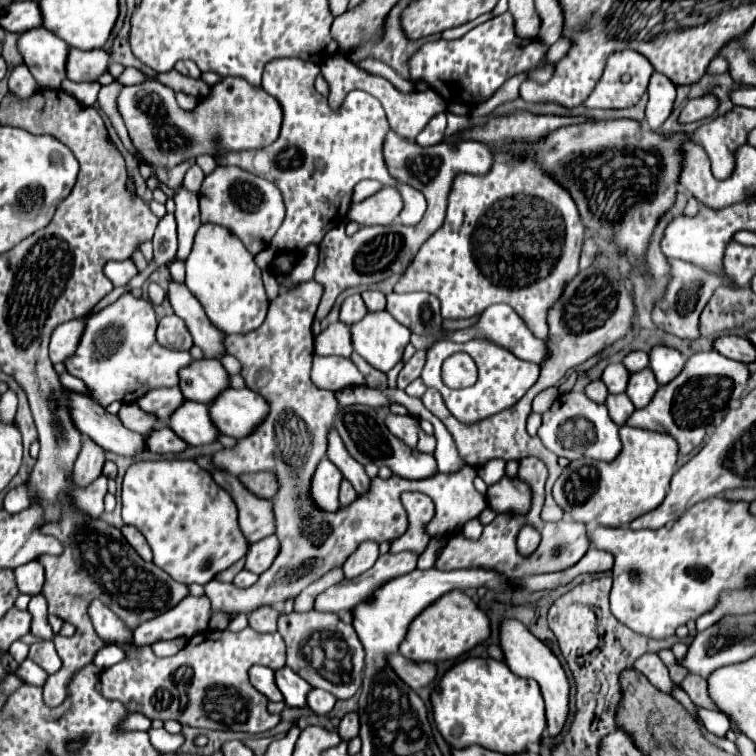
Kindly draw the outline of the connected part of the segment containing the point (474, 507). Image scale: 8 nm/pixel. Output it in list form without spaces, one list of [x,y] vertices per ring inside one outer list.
[[[314,280],[296,284],[290,290],[278,294],[268,308],[264,324],[248,334],[230,334],[224,338],[226,352],[238,358],[242,364],[242,378],[246,388],[262,394],[270,406],[270,414],[254,434],[238,438],[232,448],[222,448],[214,454],[214,466],[228,470],[230,474],[272,470],[278,476],[280,490],[274,498],[276,514],[276,536],[282,544],[280,554],[274,564],[258,578],[250,588],[236,588],[234,584],[224,584],[212,580],[204,586],[206,596],[212,602],[212,612],[222,610],[228,614],[250,614],[260,606],[272,606],[288,598],[298,596],[308,584],[316,582],[334,566],[342,566],[346,558],[364,540],[396,540],[408,530],[408,514],[400,502],[404,492],[422,492],[432,498],[436,512],[426,526],[430,536],[446,536],[478,516],[488,504],[486,496],[480,494],[472,480],[476,478],[476,468],[464,466],[454,474],[436,474],[426,480],[404,480],[400,476],[382,480],[372,478],[370,490],[358,496],[350,506],[340,508],[334,514],[320,512],[310,500],[310,478],[318,462],[326,456],[326,434],[332,426],[334,414],[338,412],[336,392],[322,390],[312,384],[310,368],[314,356],[314,336],[312,320],[322,296],[322,286]]]

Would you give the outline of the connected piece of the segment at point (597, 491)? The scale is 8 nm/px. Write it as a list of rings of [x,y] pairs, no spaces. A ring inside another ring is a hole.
[[[622,426],[620,440],[622,450],[618,458],[612,462],[598,462],[590,458],[574,460],[554,484],[556,502],[576,522],[592,522],[610,528],[628,526],[634,518],[654,510],[666,496],[678,460],[678,444],[674,438],[654,430]]]

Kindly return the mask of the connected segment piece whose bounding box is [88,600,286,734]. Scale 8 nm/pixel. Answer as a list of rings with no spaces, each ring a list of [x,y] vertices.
[[[94,600],[88,608],[90,620],[94,624],[96,634],[108,642],[108,644],[116,644],[124,650],[126,658],[106,670],[102,670],[100,674],[100,682],[102,682],[102,696],[108,700],[120,700],[124,706],[128,706],[130,712],[140,712],[144,716],[148,716],[150,720],[160,718],[160,720],[176,720],[180,724],[186,726],[194,726],[194,728],[206,728],[206,730],[232,730],[232,732],[248,732],[248,734],[260,734],[266,730],[272,730],[278,722],[280,722],[280,714],[270,714],[266,710],[266,698],[248,682],[248,668],[254,664],[262,664],[268,666],[272,670],[278,670],[284,666],[286,662],[286,648],[284,648],[284,640],[278,632],[272,634],[260,634],[256,630],[252,630],[250,626],[244,628],[242,632],[202,632],[196,634],[194,638],[188,640],[188,646],[184,650],[180,650],[176,656],[170,658],[158,658],[150,646],[134,646],[134,638],[132,638],[132,630],[100,600]]]

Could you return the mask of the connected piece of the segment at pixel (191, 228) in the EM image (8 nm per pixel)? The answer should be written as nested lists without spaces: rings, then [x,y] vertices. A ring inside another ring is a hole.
[[[184,186],[174,192],[176,202],[176,222],[178,222],[178,254],[176,258],[186,260],[192,250],[194,234],[200,228],[200,210],[198,210],[198,194],[186,190]]]

